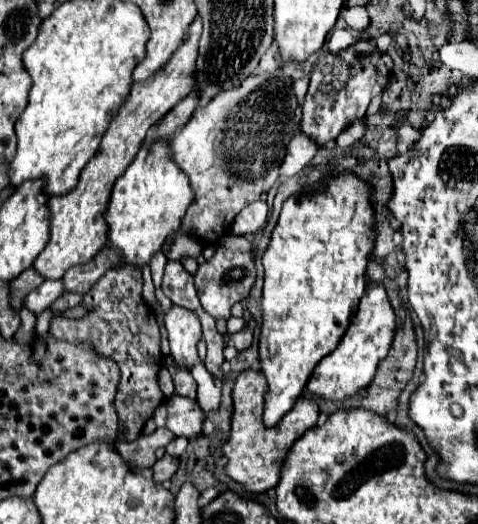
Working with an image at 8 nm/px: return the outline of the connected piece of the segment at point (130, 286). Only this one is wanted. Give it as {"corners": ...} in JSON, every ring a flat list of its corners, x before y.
{"corners":[[137,265,111,269,97,281,97,285,93,285,91,293,83,297,85,305,95,307,93,313,85,315,83,319,57,317,51,321,51,333,57,339,73,343,91,341,99,355,109,357,119,365,121,383,115,397,115,407,119,413,119,423,123,425,125,437,129,441,141,435,147,419,165,399,157,383,157,375,161,369,161,333,155,313,141,297,141,285,143,279]]}

